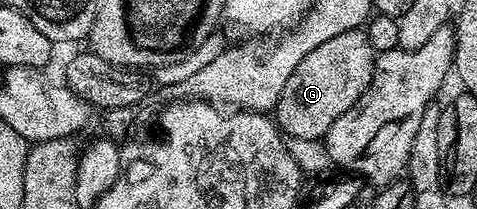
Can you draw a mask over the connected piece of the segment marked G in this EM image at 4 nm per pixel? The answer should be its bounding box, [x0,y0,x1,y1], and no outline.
[275,29,375,140]

